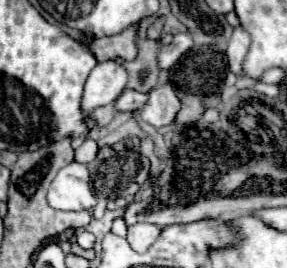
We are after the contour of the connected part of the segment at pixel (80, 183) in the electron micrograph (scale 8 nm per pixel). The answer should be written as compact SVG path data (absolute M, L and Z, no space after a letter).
M70 163L52 181L48 189L48 203L62 211L84 211L96 205L90 185L90 173L82 163Z

